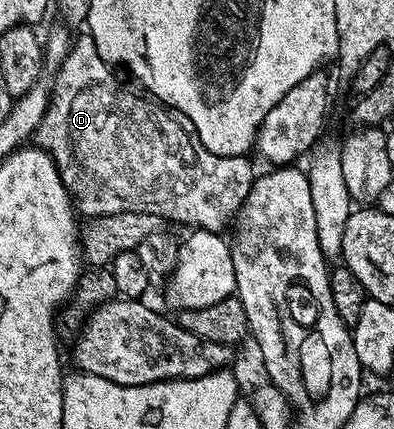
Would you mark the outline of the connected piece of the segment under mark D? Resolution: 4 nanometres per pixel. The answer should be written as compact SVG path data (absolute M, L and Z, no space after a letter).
M81 32L78 38L76 35L69 54L56 67L57 79L51 82L48 110L33 137L34 143L53 157L76 209L89 218L135 212L153 214L159 220L183 222L187 228L224 231L224 226L228 227L236 219L237 211L253 187L255 169L248 162L250 159L239 154L219 156L211 152L199 140L191 120L177 106L145 92L136 94L128 90L121 86L113 70L99 56L95 40L88 32Z

